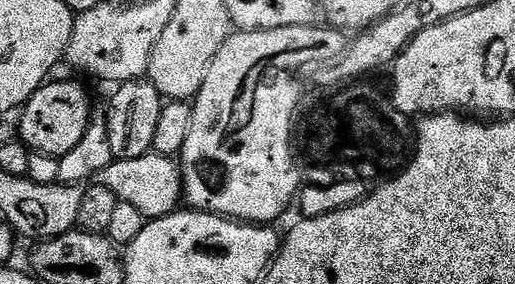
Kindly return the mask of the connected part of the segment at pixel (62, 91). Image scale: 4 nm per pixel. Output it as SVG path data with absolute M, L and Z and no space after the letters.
M47 81L41 86L26 105L21 107L18 118L18 134L20 141L29 146L36 154L46 154L49 158L60 159L80 140L84 140L84 132L88 132L92 111L90 111L90 94L78 82Z

